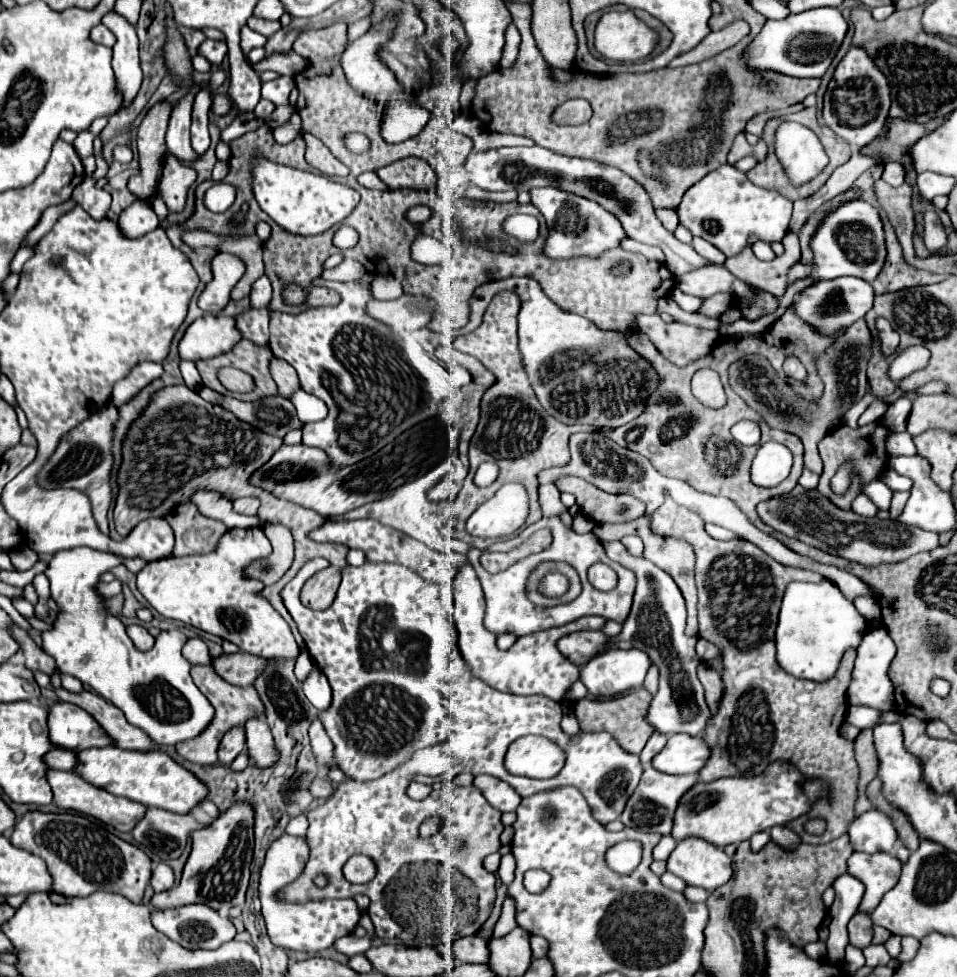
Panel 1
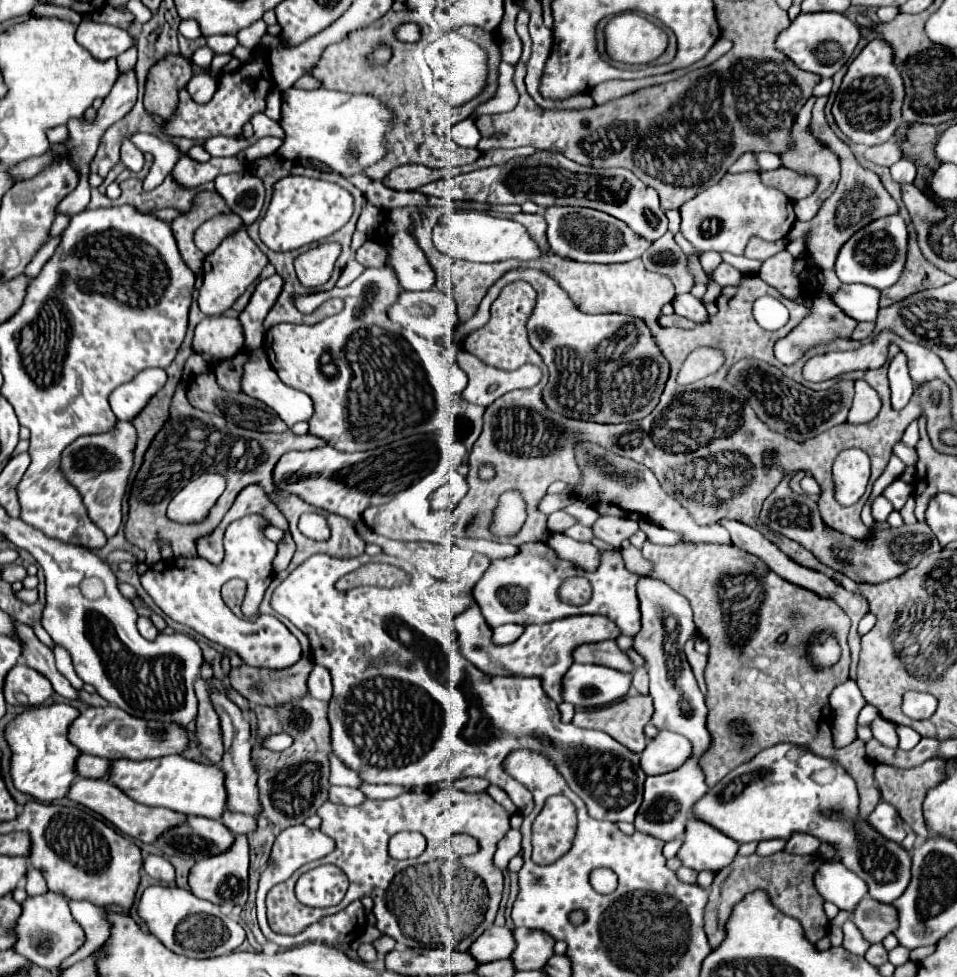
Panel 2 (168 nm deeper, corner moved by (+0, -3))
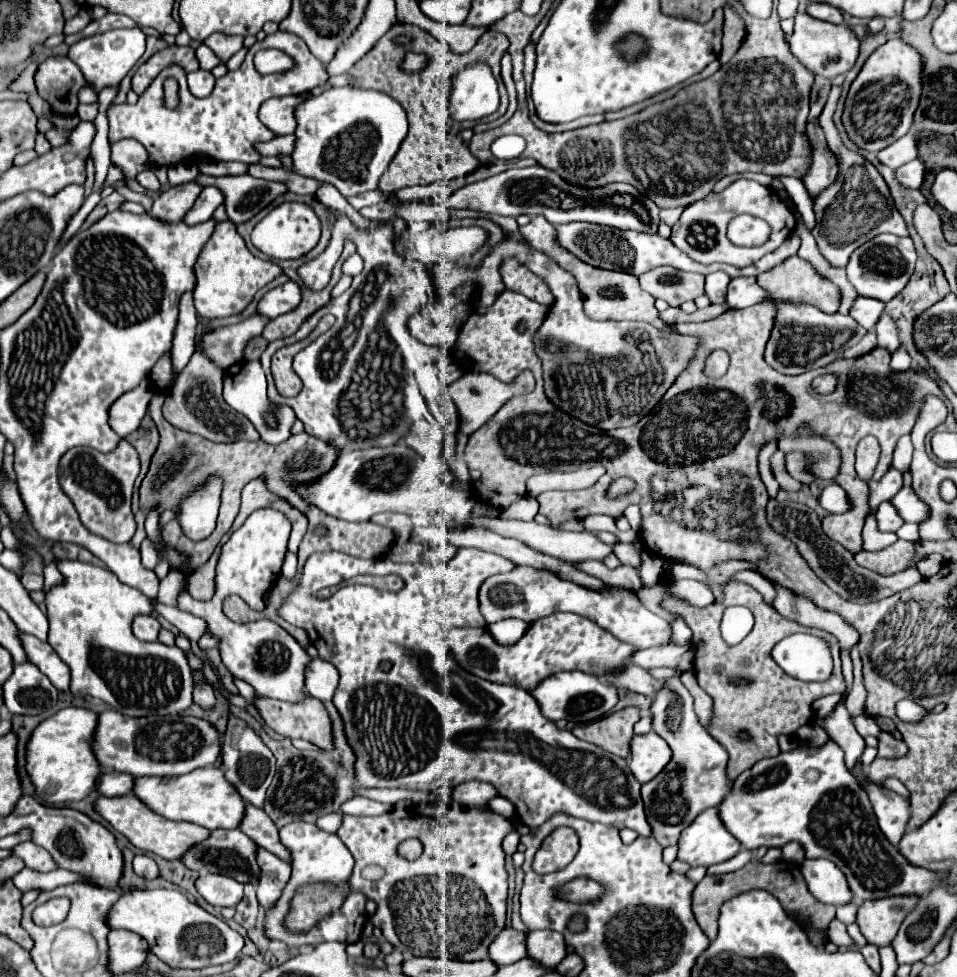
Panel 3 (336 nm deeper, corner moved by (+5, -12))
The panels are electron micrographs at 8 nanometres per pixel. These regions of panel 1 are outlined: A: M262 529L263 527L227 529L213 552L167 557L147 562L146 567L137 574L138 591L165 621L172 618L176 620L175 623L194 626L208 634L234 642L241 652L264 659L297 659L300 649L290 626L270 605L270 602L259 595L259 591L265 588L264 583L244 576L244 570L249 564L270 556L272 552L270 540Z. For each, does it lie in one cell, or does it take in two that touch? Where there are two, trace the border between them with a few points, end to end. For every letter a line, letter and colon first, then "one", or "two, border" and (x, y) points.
A: one

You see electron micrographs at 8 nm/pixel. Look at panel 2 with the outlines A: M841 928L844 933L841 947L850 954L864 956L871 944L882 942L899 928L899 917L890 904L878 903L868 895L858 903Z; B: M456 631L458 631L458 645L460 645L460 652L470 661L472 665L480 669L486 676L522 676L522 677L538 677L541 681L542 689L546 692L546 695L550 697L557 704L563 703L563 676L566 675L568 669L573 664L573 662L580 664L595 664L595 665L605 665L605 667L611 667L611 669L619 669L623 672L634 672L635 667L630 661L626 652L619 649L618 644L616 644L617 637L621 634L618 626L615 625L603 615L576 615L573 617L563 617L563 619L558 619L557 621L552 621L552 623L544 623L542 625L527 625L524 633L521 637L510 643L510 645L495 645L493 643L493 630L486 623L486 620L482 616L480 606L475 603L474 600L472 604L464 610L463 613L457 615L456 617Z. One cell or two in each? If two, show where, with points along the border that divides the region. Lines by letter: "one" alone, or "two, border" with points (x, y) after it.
A: two, border (851, 918), (850, 920), (859, 933), (870, 944)
B: two, border (614, 640), (606, 639), (579, 645), (572, 652), (573, 661)

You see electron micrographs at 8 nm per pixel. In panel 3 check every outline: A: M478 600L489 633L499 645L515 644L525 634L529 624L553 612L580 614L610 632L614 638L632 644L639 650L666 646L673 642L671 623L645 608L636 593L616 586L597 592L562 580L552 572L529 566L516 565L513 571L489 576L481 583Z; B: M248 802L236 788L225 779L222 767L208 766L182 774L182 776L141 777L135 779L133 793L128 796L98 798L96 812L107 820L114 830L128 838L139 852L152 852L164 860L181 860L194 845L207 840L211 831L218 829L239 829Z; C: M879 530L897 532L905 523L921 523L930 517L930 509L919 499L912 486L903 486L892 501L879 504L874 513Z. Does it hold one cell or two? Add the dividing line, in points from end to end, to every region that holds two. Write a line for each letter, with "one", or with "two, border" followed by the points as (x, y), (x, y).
A: two, border (528, 624), (520, 618), (505, 618), (488, 625)
B: two, border (133, 793), (154, 811), (168, 819), (191, 821), (212, 830)
C: two, border (892, 501), (891, 503), (898, 514), (906, 522)

